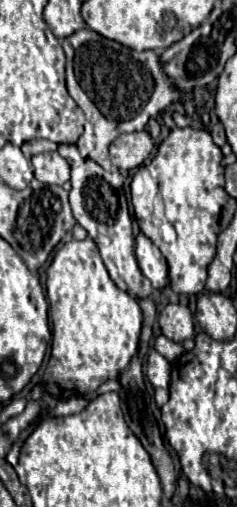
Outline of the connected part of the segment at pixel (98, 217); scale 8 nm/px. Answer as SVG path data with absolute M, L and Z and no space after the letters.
M84 159L74 165L71 171L70 205L74 219L88 231L88 235L96 241L102 261L116 283L118 289L126 291L136 299L146 299L152 295L150 281L140 273L136 255L134 255L134 235L132 235L132 219L128 211L128 201L122 189L122 175L106 173L98 163Z

